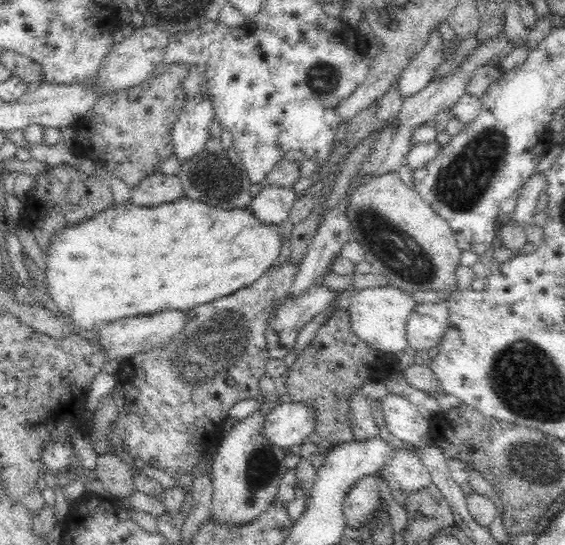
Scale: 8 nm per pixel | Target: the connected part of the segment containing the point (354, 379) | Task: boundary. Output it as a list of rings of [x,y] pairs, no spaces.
[[[347,310],[333,312],[329,320],[320,326],[320,330],[314,336],[314,341],[309,346],[306,346],[298,356],[292,370],[286,373],[288,378],[286,378],[285,386],[289,398],[294,402],[307,402],[315,406],[316,432],[332,446],[355,441],[351,423],[349,422],[350,396],[367,381],[390,378],[392,376],[390,370],[392,370],[392,364],[395,362],[395,355],[377,352],[374,348],[360,341],[350,329],[348,316]]]

